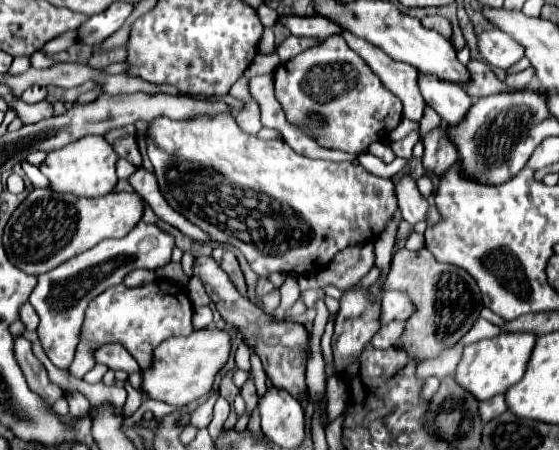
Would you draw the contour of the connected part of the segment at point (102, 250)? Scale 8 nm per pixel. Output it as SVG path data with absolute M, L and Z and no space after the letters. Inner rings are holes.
M140 222L126 238L120 240L102 240L94 248L70 258L58 268L40 274L34 292L30 294L30 304L40 316L38 338L46 356L54 366L68 370L74 358L74 350L78 346L78 328L82 326L84 310L88 302L102 294L110 286L118 286L126 274L132 270L158 270L172 262L174 236L156 224L148 224L148 242L146 242L146 222ZM70 338L70 340L68 340Z

